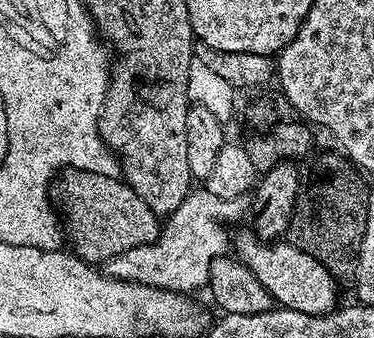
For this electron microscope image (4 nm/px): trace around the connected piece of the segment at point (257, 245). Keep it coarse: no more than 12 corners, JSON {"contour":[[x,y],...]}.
{"contour":[[236,240],[282,308],[328,315],[338,276],[289,241]]}

